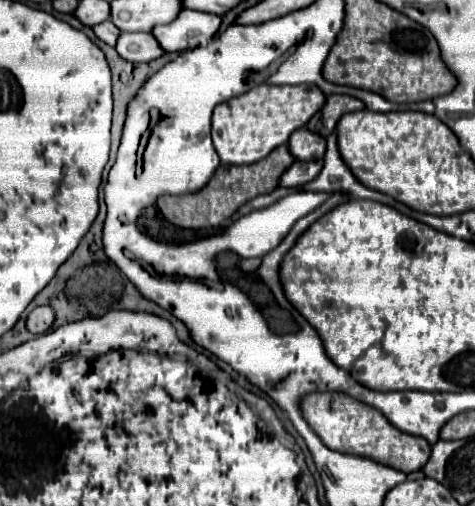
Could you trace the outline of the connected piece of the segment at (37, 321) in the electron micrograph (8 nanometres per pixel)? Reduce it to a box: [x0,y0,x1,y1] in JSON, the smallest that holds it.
[27,305,55,335]

